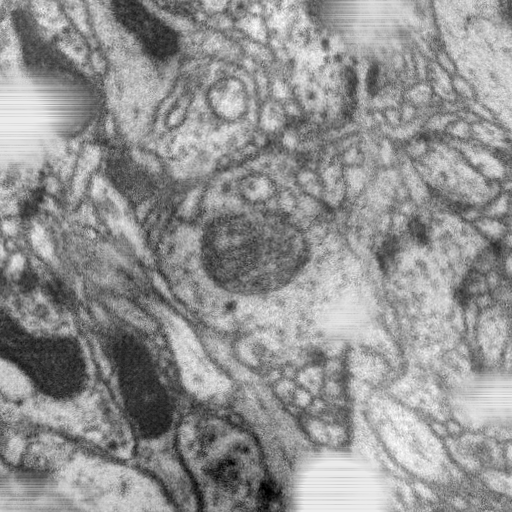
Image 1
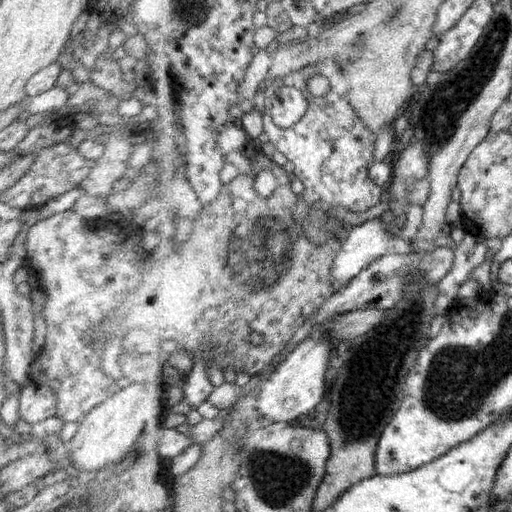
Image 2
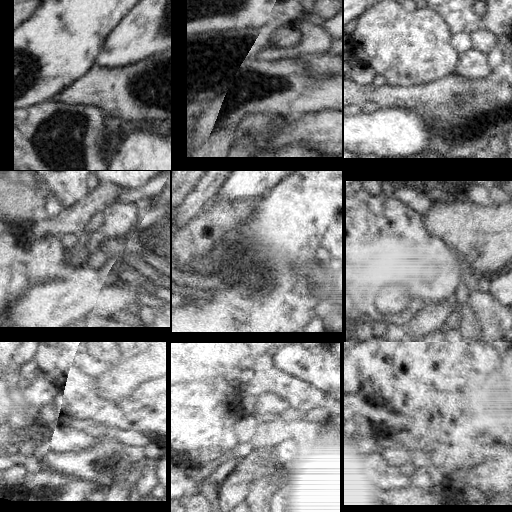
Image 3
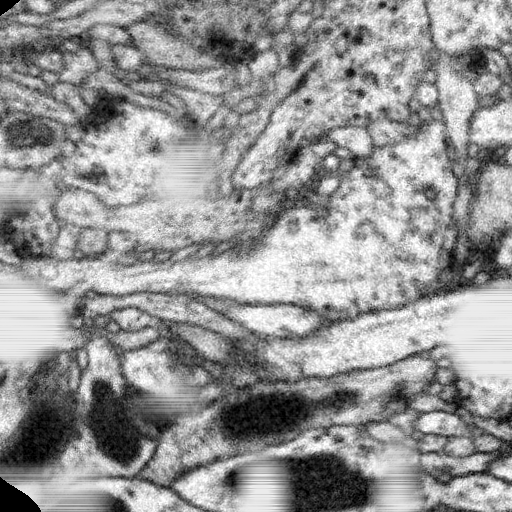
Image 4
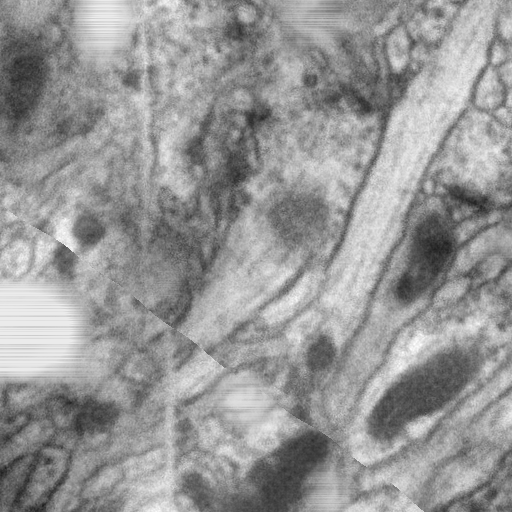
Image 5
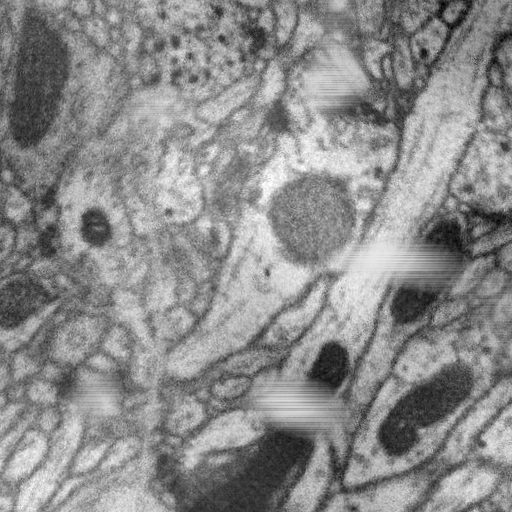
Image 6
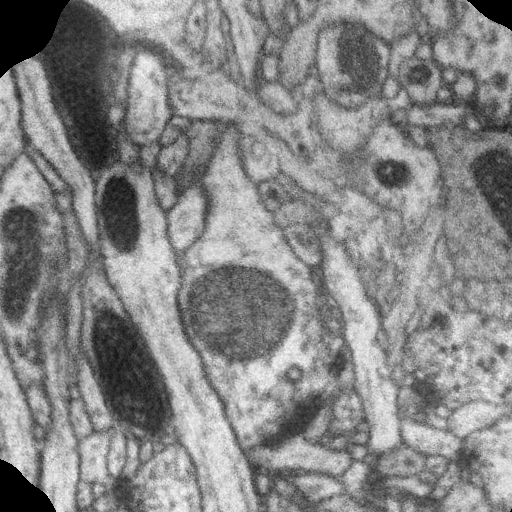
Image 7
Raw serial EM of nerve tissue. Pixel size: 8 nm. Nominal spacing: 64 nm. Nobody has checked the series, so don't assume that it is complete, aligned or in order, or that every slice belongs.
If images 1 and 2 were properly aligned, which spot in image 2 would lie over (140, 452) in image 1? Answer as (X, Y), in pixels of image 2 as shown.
(371, 466)

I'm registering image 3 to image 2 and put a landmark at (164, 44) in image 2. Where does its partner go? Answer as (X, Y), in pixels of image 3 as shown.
(422, 426)

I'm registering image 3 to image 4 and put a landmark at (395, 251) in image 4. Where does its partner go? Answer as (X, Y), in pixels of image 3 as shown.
(374, 230)

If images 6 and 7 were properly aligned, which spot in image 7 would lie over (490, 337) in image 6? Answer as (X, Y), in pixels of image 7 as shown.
(29, 385)

